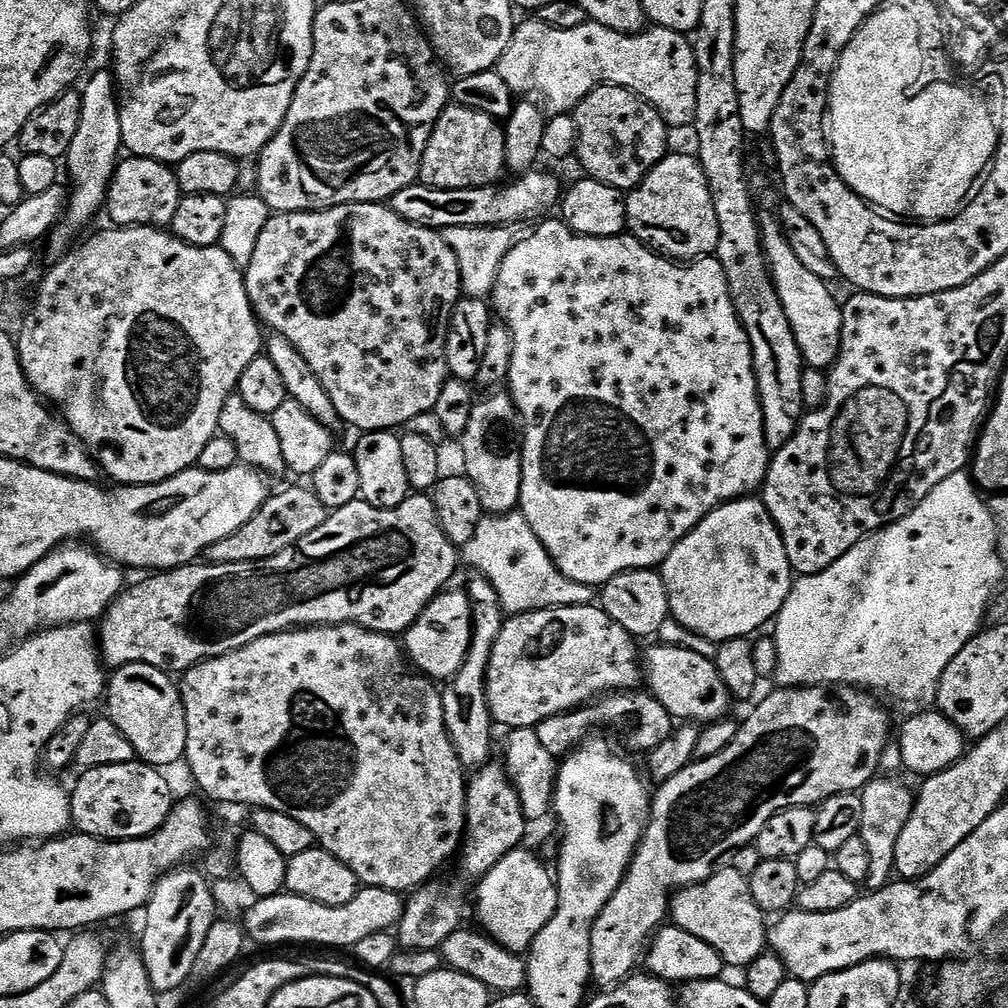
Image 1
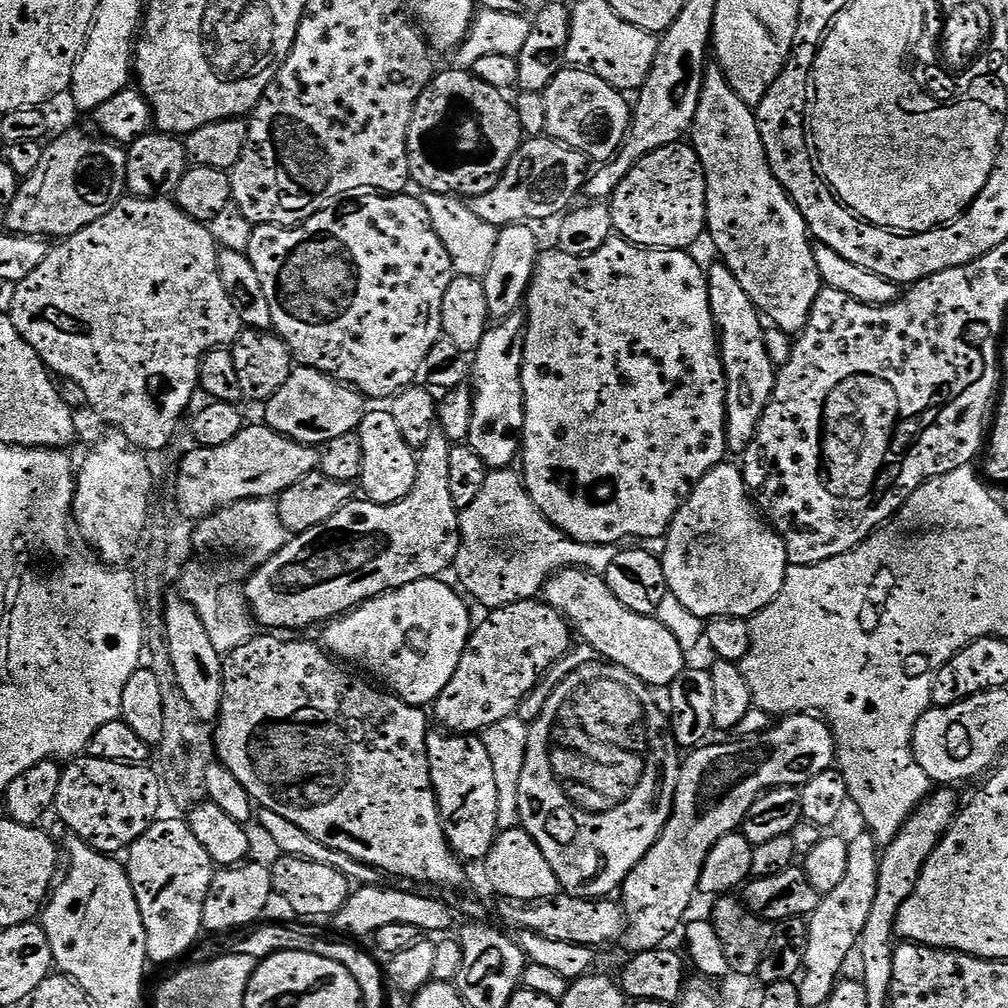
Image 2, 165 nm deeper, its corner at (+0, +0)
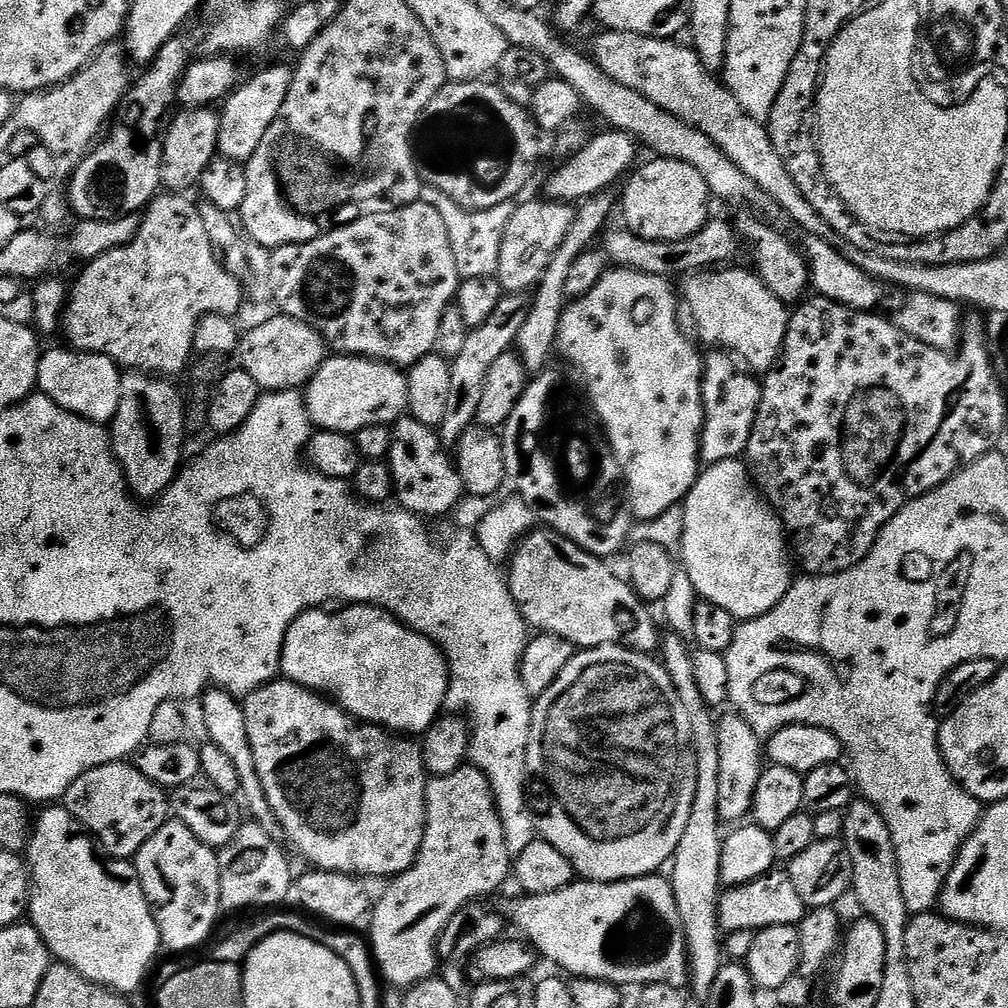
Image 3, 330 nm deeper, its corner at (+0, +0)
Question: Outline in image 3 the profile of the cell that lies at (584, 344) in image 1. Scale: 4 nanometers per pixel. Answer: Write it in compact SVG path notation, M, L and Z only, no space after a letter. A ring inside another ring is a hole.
M616 266L605 271L590 294L571 301L560 316L559 355L561 352L576 367L577 374L588 387L591 411L608 436L612 457L624 475L628 503L637 521L658 519L687 500L688 491L702 471L700 436L704 412L701 380L704 361L699 352L701 349L695 343L692 345L680 329L680 320L676 317L678 296L672 293L672 284L671 279L662 276Z

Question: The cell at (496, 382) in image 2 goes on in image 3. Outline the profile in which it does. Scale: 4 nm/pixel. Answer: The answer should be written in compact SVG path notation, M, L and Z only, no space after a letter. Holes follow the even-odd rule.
M611 191L600 192L597 196L591 196L590 199L583 201L575 209L576 217L574 222L570 222L570 230L566 230L566 238L562 238L562 246L558 246L550 266L542 274L540 283L534 289L534 295L528 305L526 322L522 322L522 330L514 345L528 374L541 373L549 367L548 359L551 358L552 352L554 356L554 349L558 344L560 316L566 307L566 277L570 266L574 266L574 262L578 262L582 253L589 251L595 245L592 243L595 242L596 235L601 231L600 236L609 227L607 224L608 215L612 212L612 195Z

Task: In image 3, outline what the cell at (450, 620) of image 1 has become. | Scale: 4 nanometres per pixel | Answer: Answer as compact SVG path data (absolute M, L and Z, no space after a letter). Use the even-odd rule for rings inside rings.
M354 604L341 609L341 612L328 612L332 610L313 608L303 612L286 630L280 659L283 679L323 694L365 724L378 724L397 734L427 732L441 715L448 693L448 664L443 652L422 633L387 615L383 608Z

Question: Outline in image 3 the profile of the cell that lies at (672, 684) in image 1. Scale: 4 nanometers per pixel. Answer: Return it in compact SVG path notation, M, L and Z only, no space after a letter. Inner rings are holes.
M532 530L528 532L516 544L514 551L510 556L510 563L507 565L508 572L506 570L506 583L508 589L512 591L512 597L514 602L518 606L520 613L524 615L524 622L528 625L529 629L535 630L537 633L548 633L550 635L561 636L562 639L568 640L574 644L577 649L583 650L586 648L601 648L602 646L610 646L611 644L619 644L621 648L629 648L634 652L645 652L652 654L661 647L662 632L656 629L656 624L652 621L652 616L647 612L645 601L641 600L635 592L632 591L632 585L627 579L615 576L610 569L607 568L605 561L598 556L592 556L589 552L584 552L574 542L570 542L564 536L558 535L557 532L551 530L540 530L544 532L538 532L538 530Z

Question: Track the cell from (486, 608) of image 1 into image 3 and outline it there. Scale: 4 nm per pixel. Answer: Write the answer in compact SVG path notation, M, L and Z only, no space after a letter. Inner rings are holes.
M474 766L454 770L454 774L449 776L431 777L424 792L424 837L416 863L395 877L389 883L392 885L381 894L380 901L377 904L375 901L370 908L372 925L368 928L367 939L379 975L401 990L408 990L435 977L438 972L436 943L439 935L446 930L447 923L464 907L483 901L483 896L498 891L510 880L513 868L514 860L506 846L496 799L492 797L492 787L487 778Z

